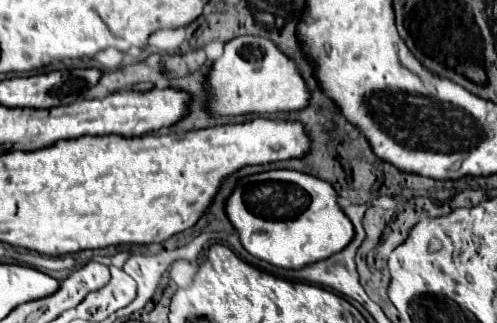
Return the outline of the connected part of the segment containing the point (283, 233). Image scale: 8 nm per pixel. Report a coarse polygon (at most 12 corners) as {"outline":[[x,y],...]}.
{"outline":[[240,178],[226,216],[252,256],[324,260],[354,236],[328,182]]}

